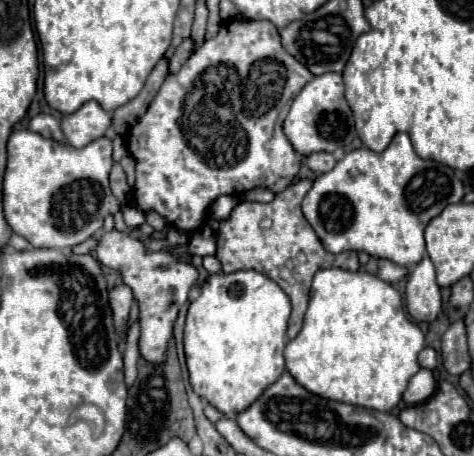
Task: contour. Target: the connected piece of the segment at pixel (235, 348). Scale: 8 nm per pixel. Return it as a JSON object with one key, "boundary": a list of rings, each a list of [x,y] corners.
{"boundary":[[[247,270],[209,276],[201,286],[201,294],[191,302],[185,322],[185,356],[193,392],[205,398],[227,418],[249,408],[249,404],[253,404],[253,400],[257,400],[257,396],[261,396],[261,392],[285,372],[283,348],[287,346],[289,314],[291,302],[287,294],[277,282],[261,272]]]}

